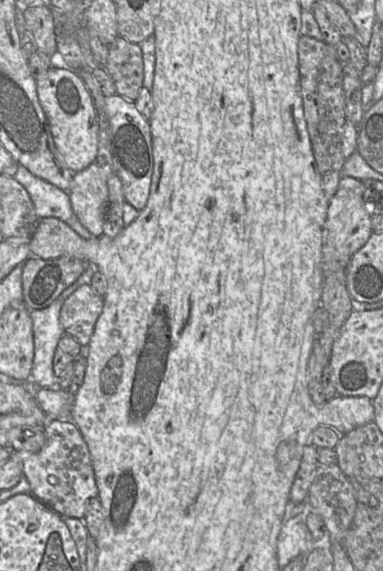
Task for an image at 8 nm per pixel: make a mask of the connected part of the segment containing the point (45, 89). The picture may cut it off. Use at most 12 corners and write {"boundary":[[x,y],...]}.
{"boundary":[[52,66],[36,86],[67,168],[89,167],[98,118],[78,71]]}

